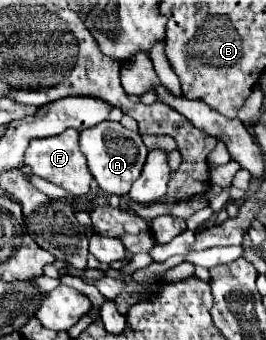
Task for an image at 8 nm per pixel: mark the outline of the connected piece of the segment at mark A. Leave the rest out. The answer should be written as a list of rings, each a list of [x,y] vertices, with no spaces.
[[[100,123],[94,129],[84,129],[80,133],[80,149],[88,159],[90,173],[94,175],[96,183],[104,191],[118,195],[120,207],[126,207],[124,197],[128,195],[132,183],[140,177],[144,161],[146,161],[146,153],[148,153],[142,139],[138,137],[138,133],[132,133],[132,145],[122,145],[122,139],[128,139],[128,137],[130,137],[130,133],[122,125],[118,125],[118,129],[116,129],[114,123]]]

